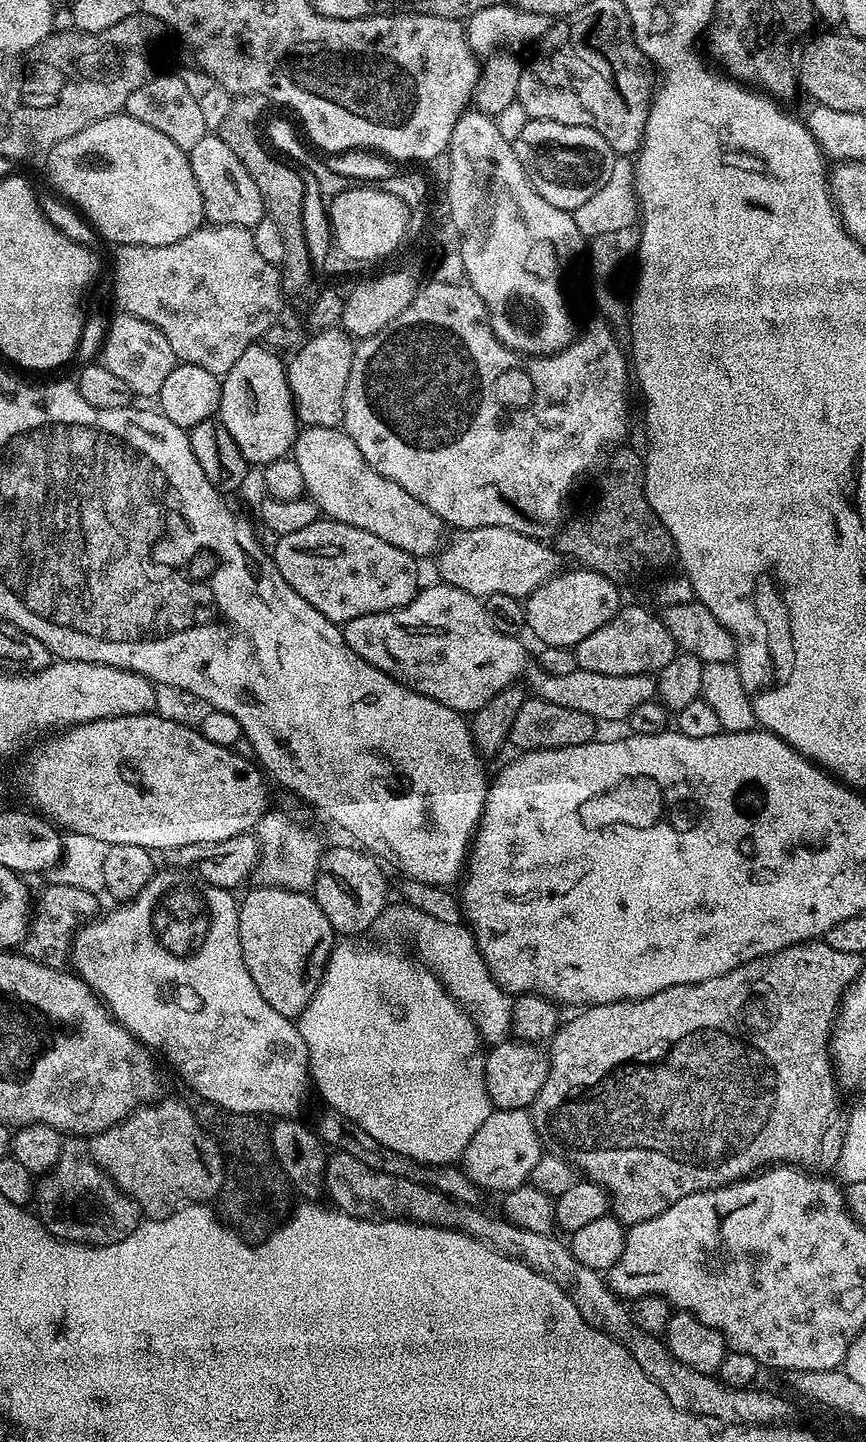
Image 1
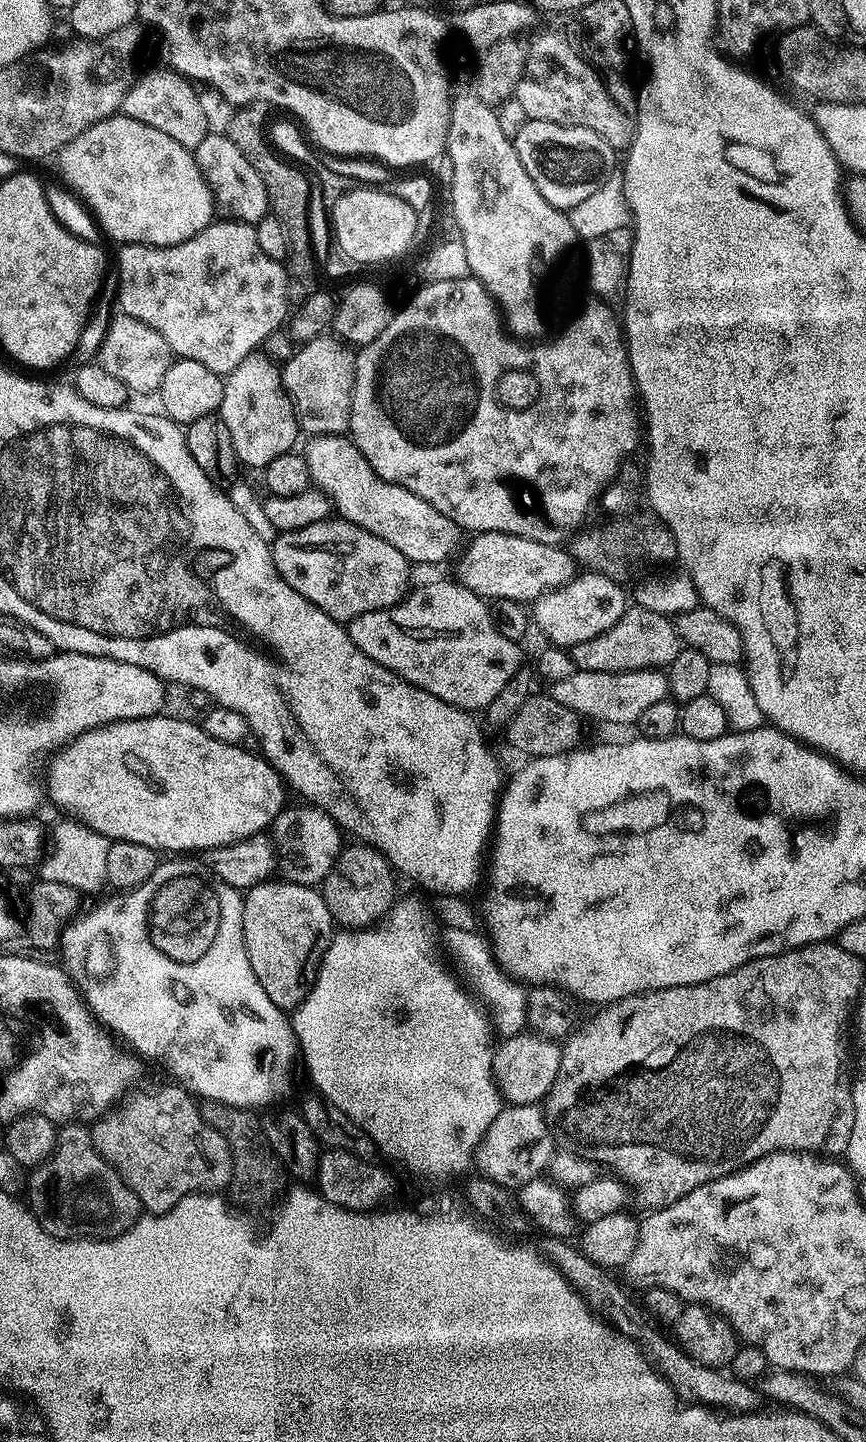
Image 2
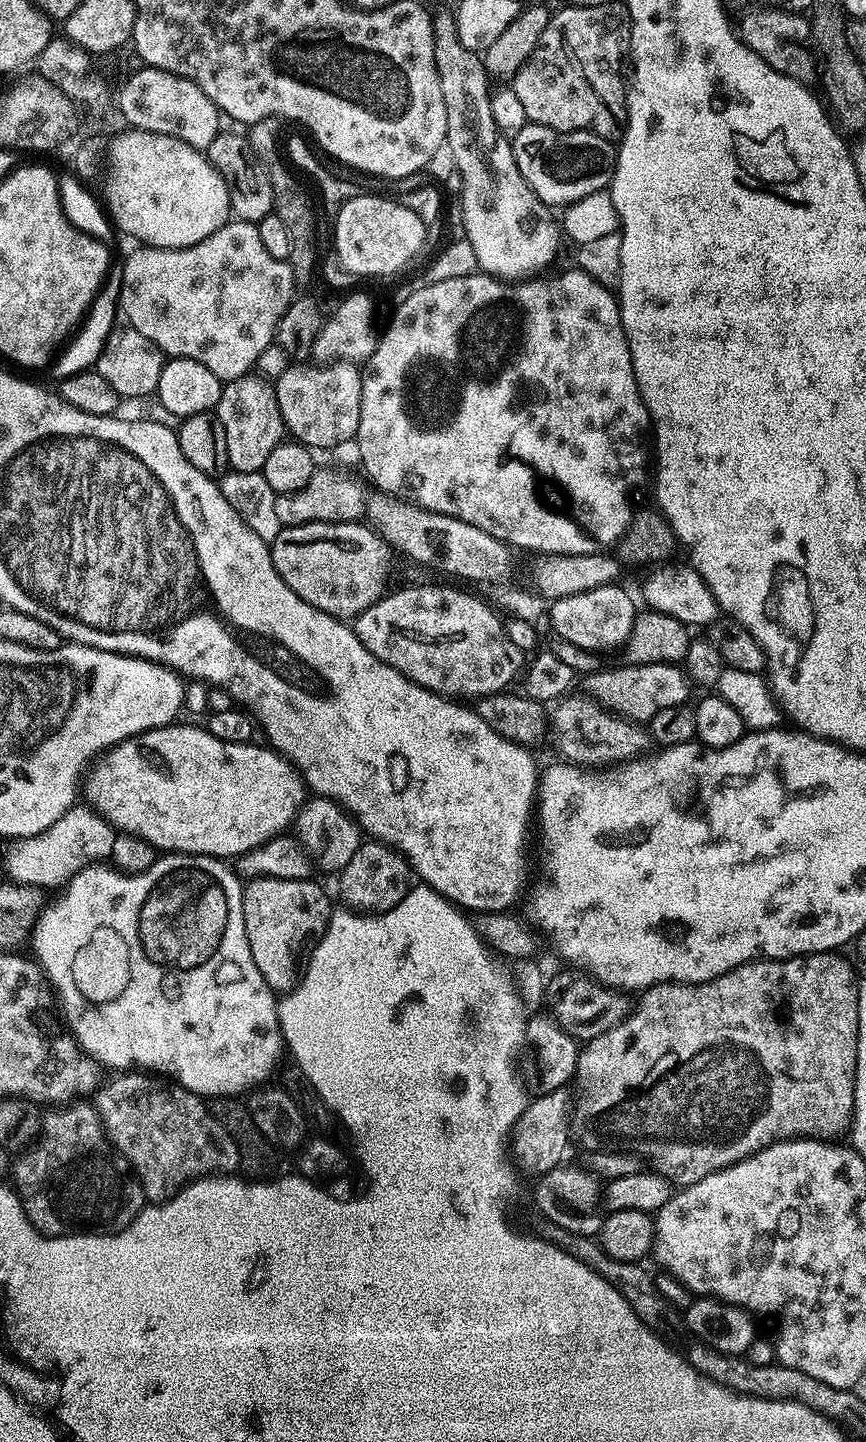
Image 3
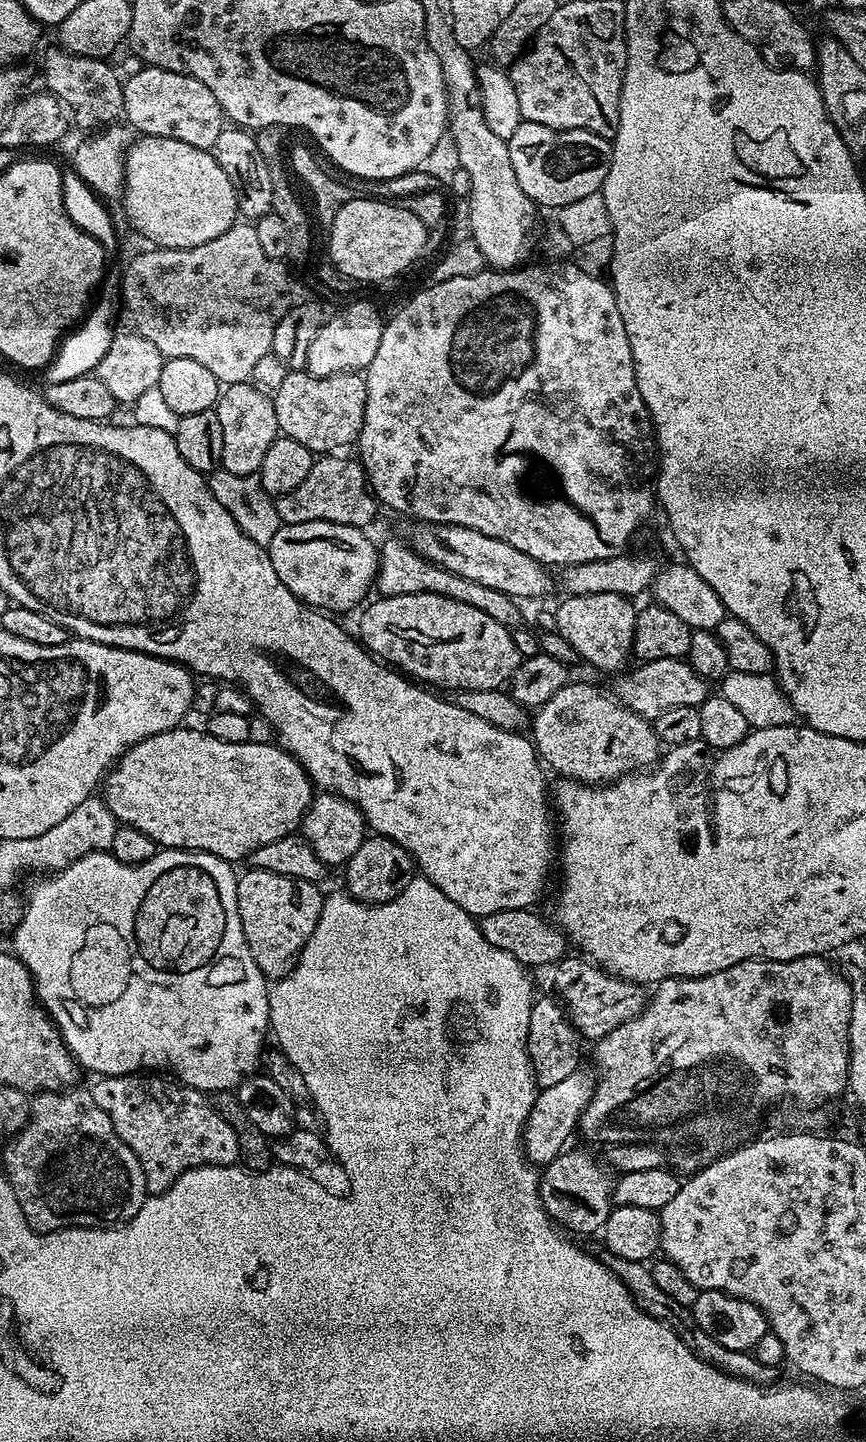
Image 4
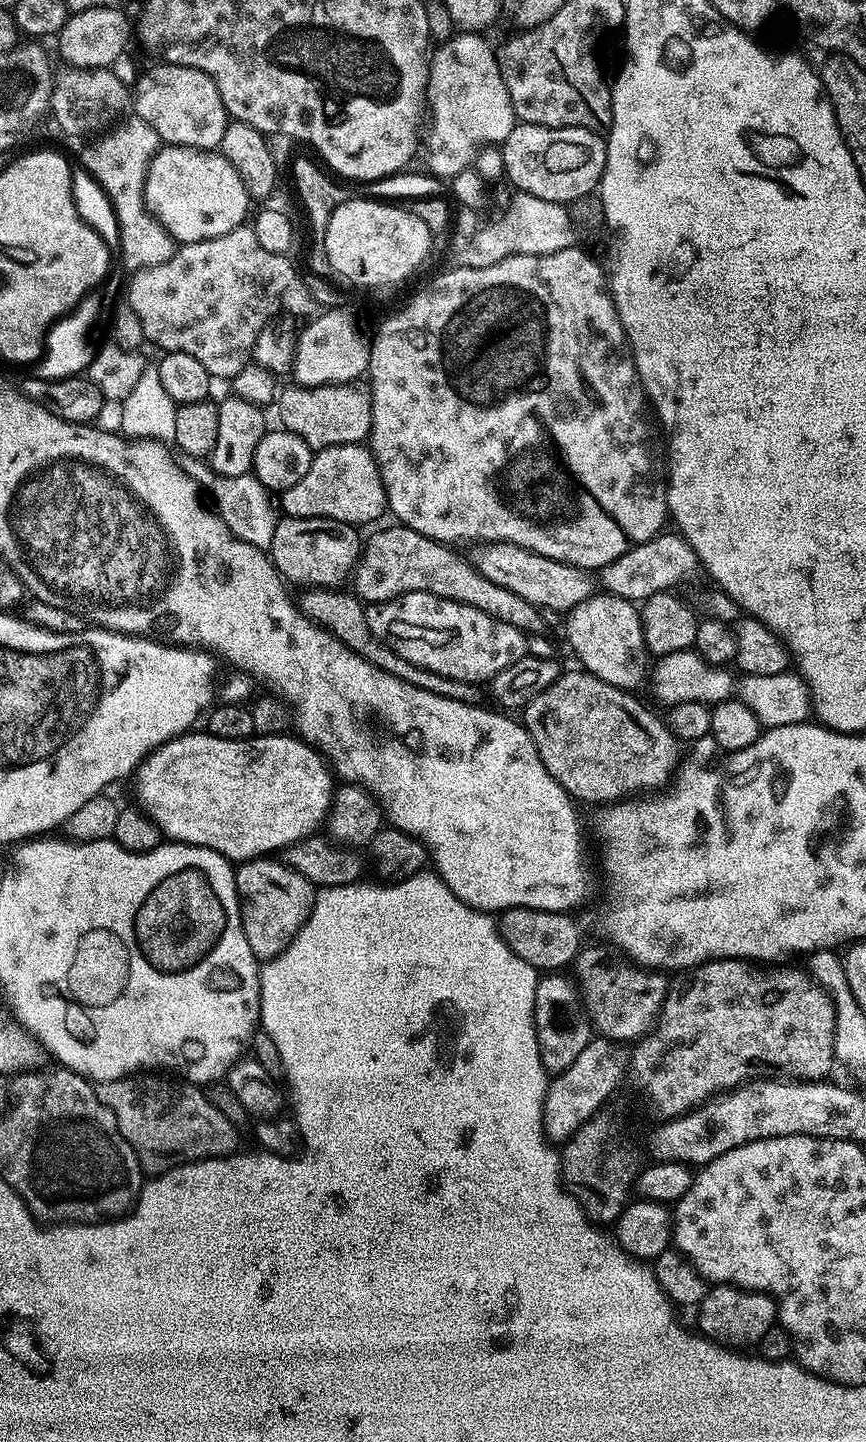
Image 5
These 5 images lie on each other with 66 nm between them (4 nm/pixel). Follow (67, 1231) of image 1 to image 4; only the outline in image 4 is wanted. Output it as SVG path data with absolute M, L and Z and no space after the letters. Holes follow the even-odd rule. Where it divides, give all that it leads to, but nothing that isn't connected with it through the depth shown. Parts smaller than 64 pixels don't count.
M73 1086L59 1092L35 1093L31 1097L28 1123L15 1133L16 1140L10 1141L4 1148L4 1156L8 1159L6 1175L14 1190L14 1198L18 1198L18 1206L22 1210L26 1222L36 1232L57 1232L63 1228L116 1228L119 1224L130 1222L130 1218L134 1218L134 1214L138 1214L138 1210L144 1208L144 1203L148 1201L150 1195L146 1178L142 1174L136 1174L140 1172L138 1158L130 1150L130 1146L126 1146L126 1142L122 1142L122 1138L118 1138L106 1110L102 1110L102 1106L98 1106L98 1102L94 1102L91 1091L87 1087L80 1087Z

